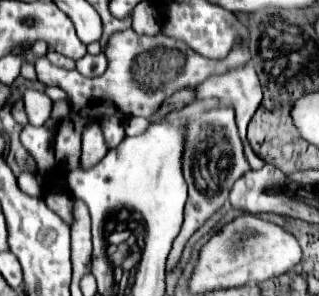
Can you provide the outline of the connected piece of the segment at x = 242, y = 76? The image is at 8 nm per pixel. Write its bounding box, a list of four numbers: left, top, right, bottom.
[192,62,262,140]

